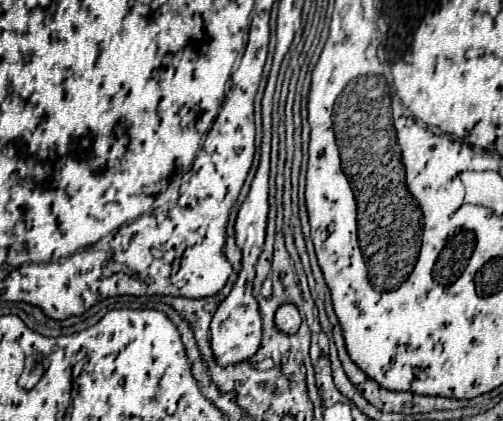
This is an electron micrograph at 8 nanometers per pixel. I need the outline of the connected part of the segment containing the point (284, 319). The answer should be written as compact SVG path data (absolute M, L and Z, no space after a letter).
M281 303L273 321L279 331L297 331L301 325L301 315L293 303Z

